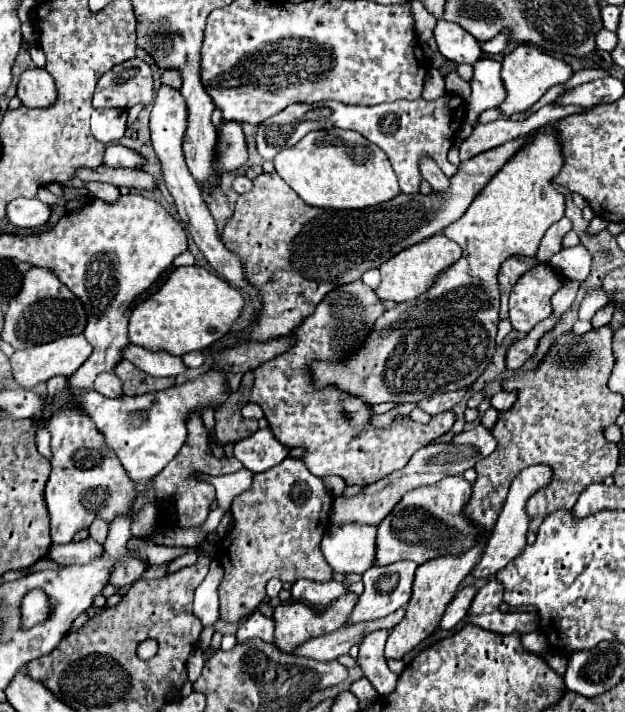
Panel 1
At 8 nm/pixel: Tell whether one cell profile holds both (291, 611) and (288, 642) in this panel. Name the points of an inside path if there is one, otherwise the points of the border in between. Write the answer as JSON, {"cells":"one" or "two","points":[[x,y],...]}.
{"cells":"one","points":[[294,639]]}

